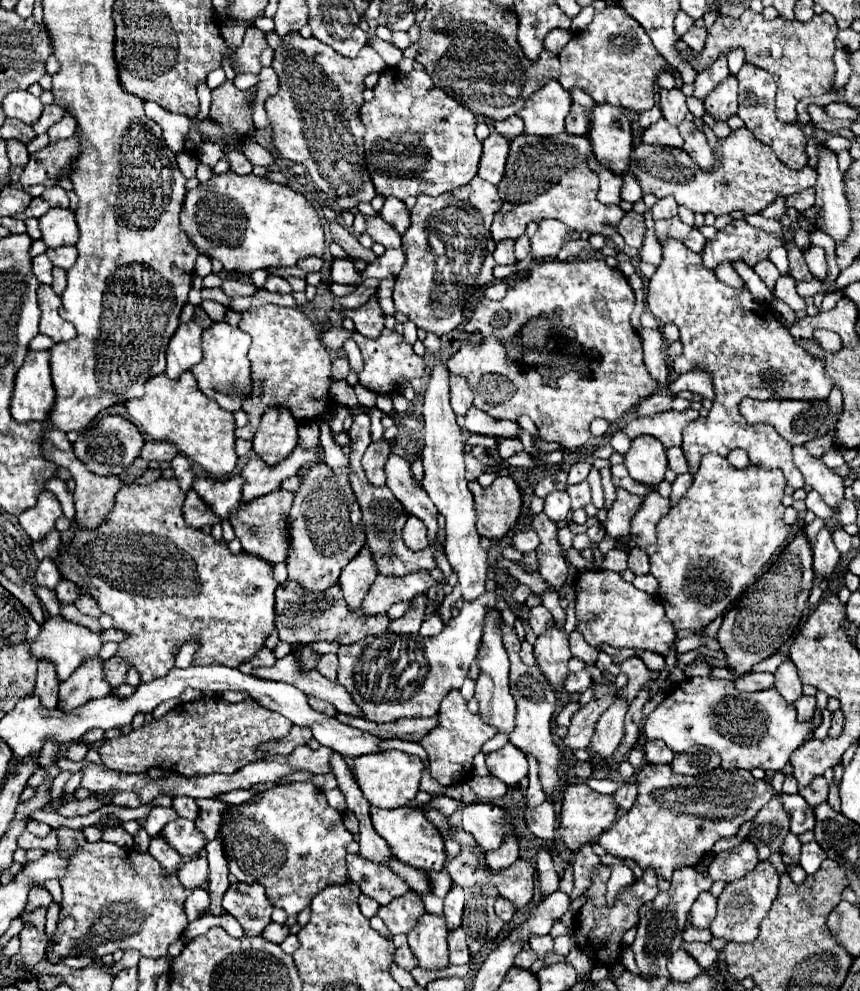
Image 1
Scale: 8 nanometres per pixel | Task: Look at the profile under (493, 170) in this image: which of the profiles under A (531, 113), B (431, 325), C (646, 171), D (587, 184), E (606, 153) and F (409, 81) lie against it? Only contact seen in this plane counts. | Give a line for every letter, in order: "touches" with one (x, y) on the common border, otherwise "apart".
A: apart
B: touches (486, 180)
C: apart
D: touches (505, 162)
E: apart
F: touches (480, 157)

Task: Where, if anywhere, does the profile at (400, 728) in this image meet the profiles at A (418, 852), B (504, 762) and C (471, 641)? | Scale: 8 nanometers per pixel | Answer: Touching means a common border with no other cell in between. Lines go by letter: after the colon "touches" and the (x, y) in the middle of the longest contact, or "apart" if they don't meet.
A: apart
B: apart
C: touches (398, 719)

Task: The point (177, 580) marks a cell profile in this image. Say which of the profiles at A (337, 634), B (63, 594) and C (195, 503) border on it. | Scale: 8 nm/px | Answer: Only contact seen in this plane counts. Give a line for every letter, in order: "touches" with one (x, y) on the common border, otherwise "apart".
A: touches (274, 607)
B: touches (71, 581)
C: touches (184, 519)

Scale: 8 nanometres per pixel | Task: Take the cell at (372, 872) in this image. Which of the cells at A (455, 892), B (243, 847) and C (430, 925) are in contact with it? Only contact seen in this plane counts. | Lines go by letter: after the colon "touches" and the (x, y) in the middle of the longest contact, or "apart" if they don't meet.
A: apart
B: touches (346, 867)
C: apart

